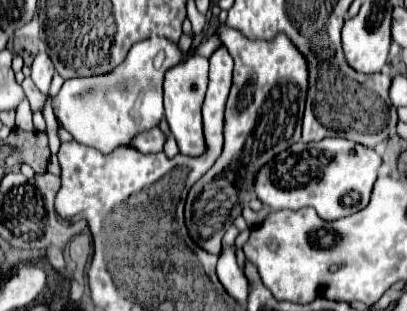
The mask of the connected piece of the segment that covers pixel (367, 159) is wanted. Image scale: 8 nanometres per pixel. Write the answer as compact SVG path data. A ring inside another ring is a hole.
M324 138L308 144L296 142L258 170L254 178L254 194L272 210L312 206L322 220L338 220L368 206L380 164L382 158L374 150L350 140ZM326 160L330 162L326 164ZM344 196L348 196L348 200L344 200Z

